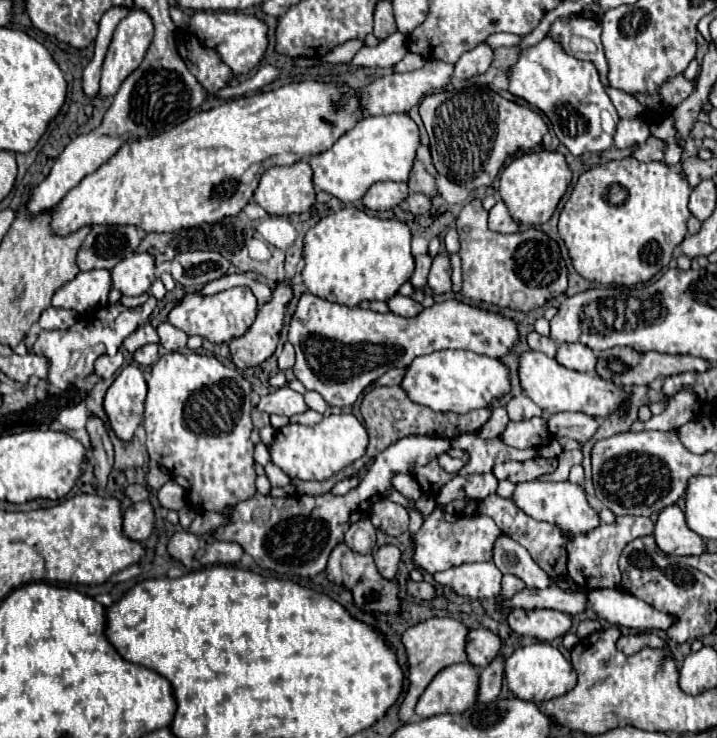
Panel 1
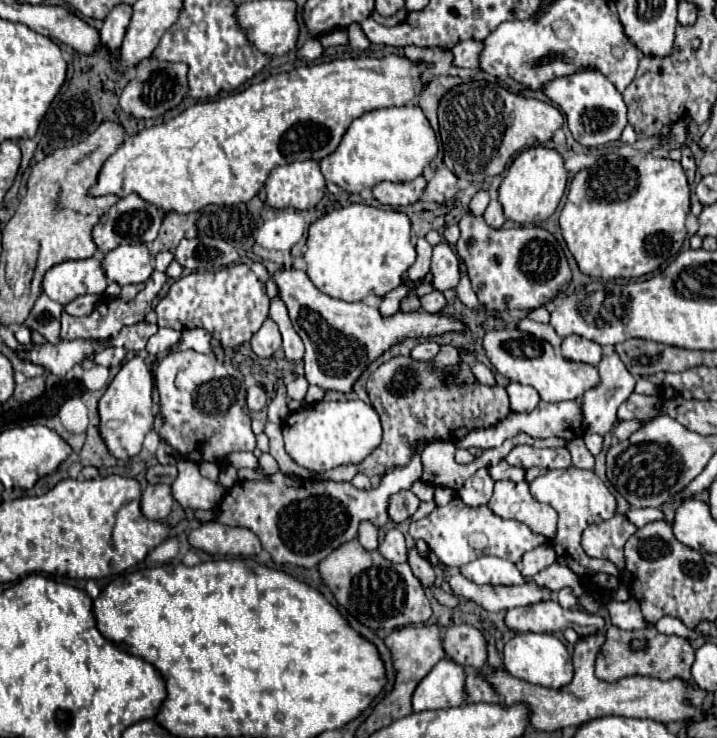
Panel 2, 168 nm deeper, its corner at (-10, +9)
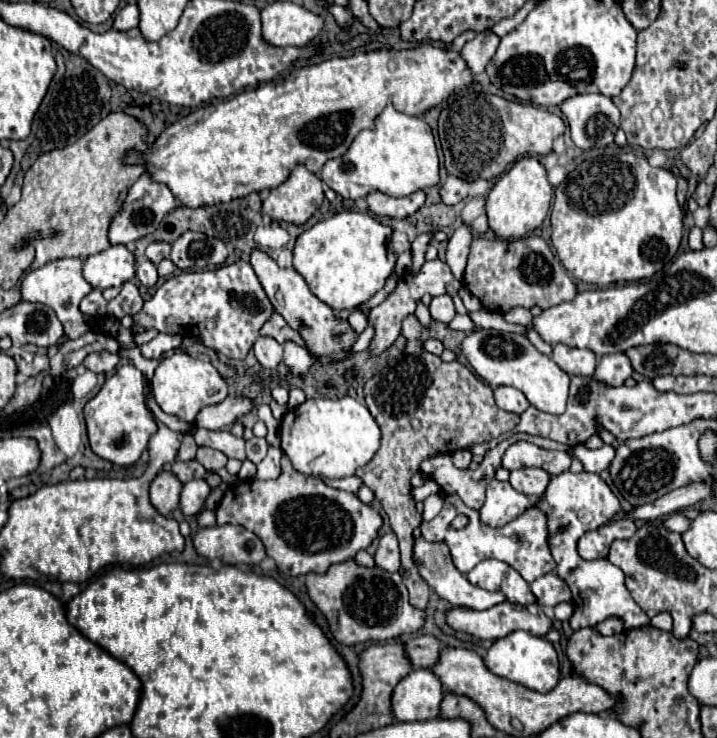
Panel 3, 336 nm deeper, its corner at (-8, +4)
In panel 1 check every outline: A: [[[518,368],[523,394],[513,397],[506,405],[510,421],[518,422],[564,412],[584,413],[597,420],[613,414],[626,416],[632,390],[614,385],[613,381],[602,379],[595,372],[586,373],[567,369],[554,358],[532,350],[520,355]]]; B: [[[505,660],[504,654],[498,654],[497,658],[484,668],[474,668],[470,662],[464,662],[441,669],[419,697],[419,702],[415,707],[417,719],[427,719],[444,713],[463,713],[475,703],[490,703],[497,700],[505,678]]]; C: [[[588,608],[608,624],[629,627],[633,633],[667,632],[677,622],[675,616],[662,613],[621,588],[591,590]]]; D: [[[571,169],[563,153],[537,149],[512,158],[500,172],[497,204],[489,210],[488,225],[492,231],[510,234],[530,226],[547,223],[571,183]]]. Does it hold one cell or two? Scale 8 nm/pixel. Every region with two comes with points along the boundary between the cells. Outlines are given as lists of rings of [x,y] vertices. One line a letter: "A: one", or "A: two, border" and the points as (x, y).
A: two, border (523, 394), (528, 396), (545, 414)
B: two, border (480, 668), (477, 681), (478, 701)
C: one
D: two, border (499, 199), (506, 205), (510, 214), (521, 227)

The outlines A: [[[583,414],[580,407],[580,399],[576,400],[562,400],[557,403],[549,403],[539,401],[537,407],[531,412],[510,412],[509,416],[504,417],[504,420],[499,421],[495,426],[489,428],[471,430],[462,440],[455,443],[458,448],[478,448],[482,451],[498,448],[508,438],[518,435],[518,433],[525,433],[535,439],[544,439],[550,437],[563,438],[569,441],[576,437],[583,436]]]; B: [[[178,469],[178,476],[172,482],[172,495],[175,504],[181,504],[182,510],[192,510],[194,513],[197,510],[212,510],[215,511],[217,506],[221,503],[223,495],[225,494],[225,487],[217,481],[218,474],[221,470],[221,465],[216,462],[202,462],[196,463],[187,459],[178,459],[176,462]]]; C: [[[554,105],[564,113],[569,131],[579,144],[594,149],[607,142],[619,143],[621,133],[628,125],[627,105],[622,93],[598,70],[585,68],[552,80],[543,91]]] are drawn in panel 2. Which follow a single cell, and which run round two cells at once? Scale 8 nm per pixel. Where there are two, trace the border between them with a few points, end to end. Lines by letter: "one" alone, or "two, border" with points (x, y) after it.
A: one
B: two, border (198, 463), (199, 472), (216, 481)
C: one

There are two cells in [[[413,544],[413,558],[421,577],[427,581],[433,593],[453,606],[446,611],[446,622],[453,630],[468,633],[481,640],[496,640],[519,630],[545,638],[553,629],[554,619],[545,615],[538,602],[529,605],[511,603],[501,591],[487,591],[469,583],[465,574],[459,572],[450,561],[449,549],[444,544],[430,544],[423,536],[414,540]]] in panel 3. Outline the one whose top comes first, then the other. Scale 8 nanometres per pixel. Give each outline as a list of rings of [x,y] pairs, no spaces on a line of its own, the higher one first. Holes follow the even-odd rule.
[[[423,536],[414,540],[413,544],[413,558],[419,573],[440,599],[449,601],[452,606],[464,607],[472,609],[472,611],[485,611],[485,609],[492,609],[500,603],[508,602],[507,597],[501,591],[487,591],[469,583],[465,574],[459,572],[450,561],[449,549],[444,544],[430,544],[423,539]]]
[[[503,602],[485,611],[472,611],[464,607],[453,606],[446,611],[446,622],[453,629],[468,633],[481,640],[496,640],[508,637],[509,633],[519,630],[527,631],[536,637],[545,638],[545,635],[553,629],[553,620],[545,615],[543,607],[538,602],[529,605],[519,605],[511,602]]]

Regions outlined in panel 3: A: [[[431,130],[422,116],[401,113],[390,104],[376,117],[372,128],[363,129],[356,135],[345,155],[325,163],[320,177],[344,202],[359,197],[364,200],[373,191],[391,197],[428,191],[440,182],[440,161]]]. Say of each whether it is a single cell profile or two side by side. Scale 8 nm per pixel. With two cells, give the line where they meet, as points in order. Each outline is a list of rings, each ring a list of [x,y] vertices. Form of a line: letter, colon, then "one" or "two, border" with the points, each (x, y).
A: one

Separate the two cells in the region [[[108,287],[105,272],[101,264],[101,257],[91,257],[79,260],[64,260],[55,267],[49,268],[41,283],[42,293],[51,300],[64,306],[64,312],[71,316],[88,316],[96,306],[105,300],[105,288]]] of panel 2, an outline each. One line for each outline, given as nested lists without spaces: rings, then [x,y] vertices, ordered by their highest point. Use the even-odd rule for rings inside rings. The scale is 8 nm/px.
[[[95,256],[55,264],[45,272],[41,283],[42,293],[64,307],[76,296],[102,295],[107,287],[101,257]]]
[[[84,294],[82,296],[76,296],[72,302],[69,302],[69,304],[64,307],[64,312],[76,317],[88,316],[95,310],[96,306],[104,300],[105,297],[103,294]]]

